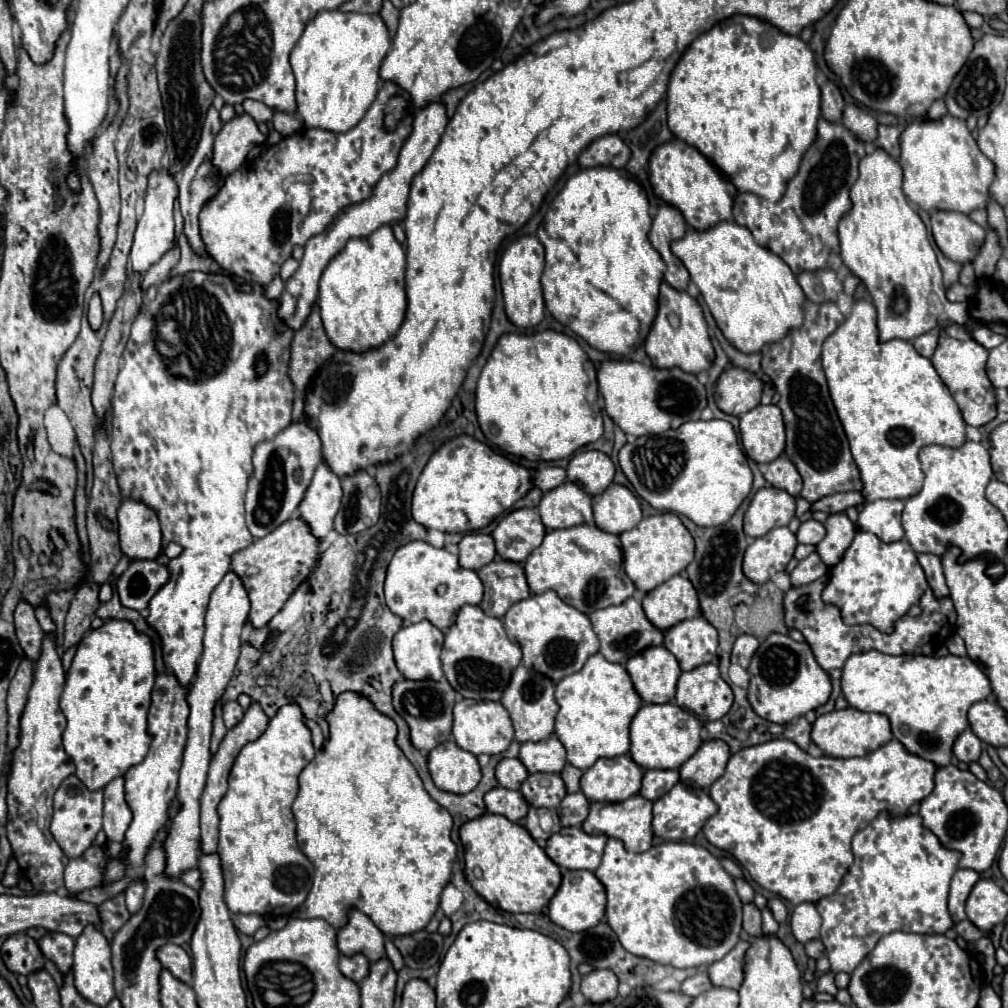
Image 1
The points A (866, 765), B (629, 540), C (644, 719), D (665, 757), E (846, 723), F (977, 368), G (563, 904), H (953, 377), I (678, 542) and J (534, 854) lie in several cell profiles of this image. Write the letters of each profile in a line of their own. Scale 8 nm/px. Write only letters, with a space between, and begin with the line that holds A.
A
B I
C D
E
F H
G
J

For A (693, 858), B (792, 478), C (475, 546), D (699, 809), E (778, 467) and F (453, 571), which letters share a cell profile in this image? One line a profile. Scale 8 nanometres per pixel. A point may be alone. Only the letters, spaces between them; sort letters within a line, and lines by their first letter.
A
B E
C
D
F

